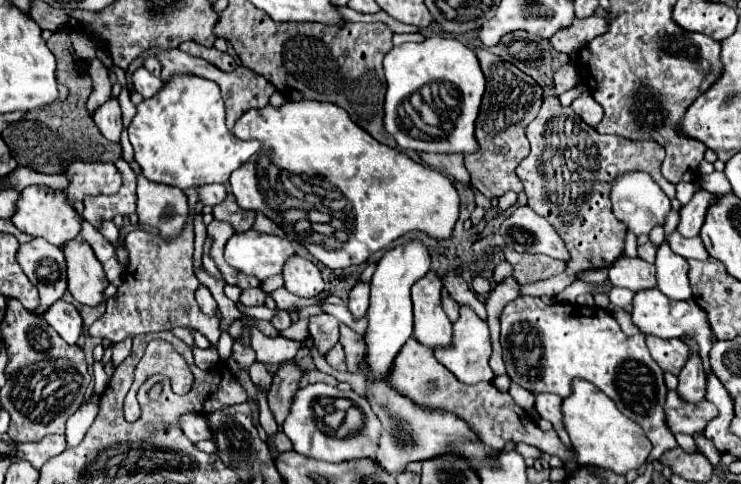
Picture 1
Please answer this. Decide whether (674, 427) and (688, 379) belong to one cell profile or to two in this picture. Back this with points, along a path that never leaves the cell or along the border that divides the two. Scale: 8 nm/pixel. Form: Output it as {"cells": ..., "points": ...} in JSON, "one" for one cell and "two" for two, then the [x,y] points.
{"cells":"two","points":[[676,390],[678,396],[686,404],[692,406],[699,406],[706,400]]}

